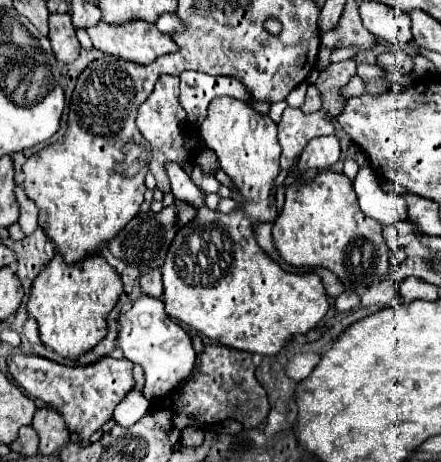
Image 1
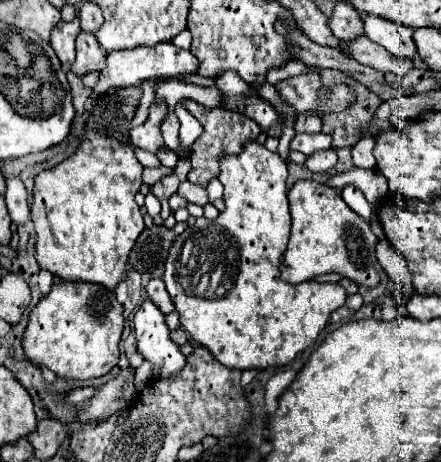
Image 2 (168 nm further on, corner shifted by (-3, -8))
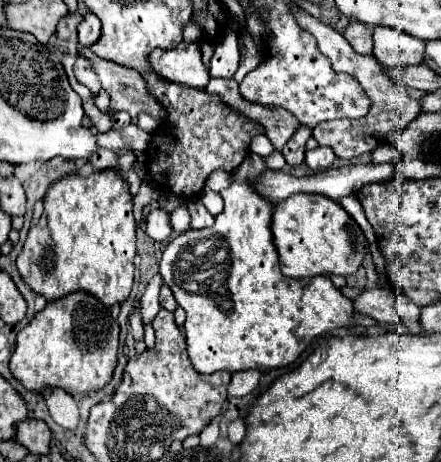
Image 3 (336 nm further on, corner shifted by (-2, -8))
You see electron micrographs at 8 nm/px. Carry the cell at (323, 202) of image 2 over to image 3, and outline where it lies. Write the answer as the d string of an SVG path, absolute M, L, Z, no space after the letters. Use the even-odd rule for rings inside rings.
M295 194L283 202L279 202L271 216L271 232L273 232L273 244L279 254L279 266L283 276L287 278L313 278L313 276L349 276L355 274L365 258L367 240L359 226L347 216L347 212L331 198L321 194Z

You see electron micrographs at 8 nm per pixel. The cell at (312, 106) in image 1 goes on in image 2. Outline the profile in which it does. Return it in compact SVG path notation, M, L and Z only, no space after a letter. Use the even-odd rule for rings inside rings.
M314 112L298 114L296 120L296 132L320 132L322 130L322 120Z

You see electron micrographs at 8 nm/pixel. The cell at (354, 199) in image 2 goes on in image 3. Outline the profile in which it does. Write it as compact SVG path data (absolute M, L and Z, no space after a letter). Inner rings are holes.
M345 196L343 200L339 200L339 204L343 206L343 210L359 224L359 228L363 230L363 234L365 234L365 238L367 238L367 244L375 244L375 240L377 240L377 236L375 236L375 230L371 228L371 224L367 222L367 218L365 218L365 212L363 212L363 208L361 208L361 204L359 204L359 200L355 198L355 196Z

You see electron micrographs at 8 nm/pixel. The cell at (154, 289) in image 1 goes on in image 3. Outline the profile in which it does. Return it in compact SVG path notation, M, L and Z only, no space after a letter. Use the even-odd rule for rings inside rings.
M165 284L161 286L161 296L159 296L159 300L161 300L161 308L165 308L165 310L169 310L169 312L175 312L177 302L175 302L175 298L173 298L173 292L171 292Z

